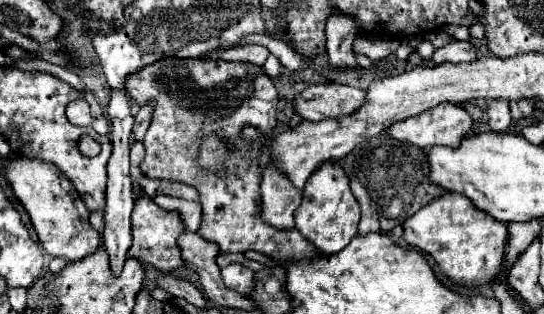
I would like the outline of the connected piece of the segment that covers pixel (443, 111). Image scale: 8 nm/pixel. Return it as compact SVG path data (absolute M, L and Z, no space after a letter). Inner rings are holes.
M440 103L412 119L404 119L388 127L388 133L398 141L408 141L418 147L458 147L472 129L472 117L452 103Z

